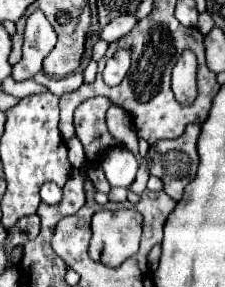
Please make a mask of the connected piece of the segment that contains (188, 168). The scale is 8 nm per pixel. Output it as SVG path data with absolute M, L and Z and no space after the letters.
M201 125L187 127L187 139L163 141L163 155L149 155L149 173L163 181L163 191L179 201L187 183L195 179L199 155L197 155L197 137Z

